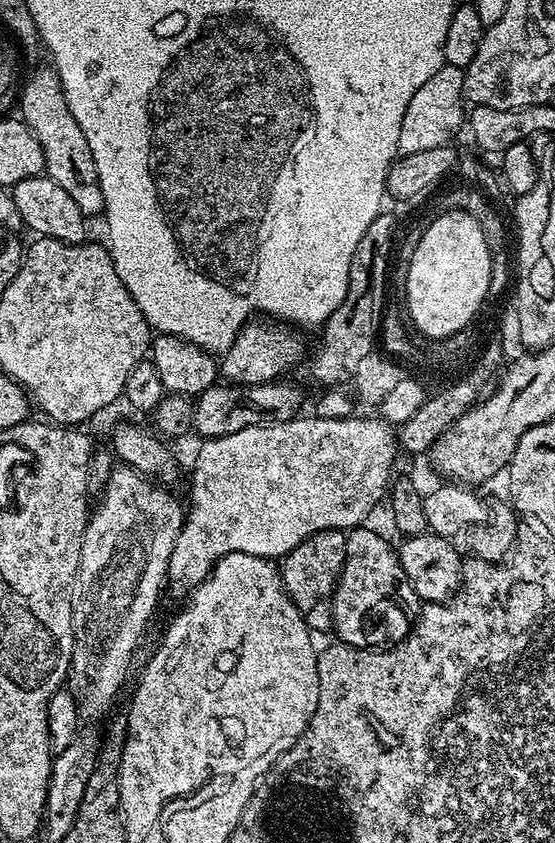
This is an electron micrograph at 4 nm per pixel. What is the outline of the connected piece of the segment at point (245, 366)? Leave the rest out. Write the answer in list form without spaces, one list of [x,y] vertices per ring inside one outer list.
[[[253,318],[236,333],[236,338],[227,352],[223,353],[218,368],[225,381],[233,384],[266,384],[288,372],[296,363],[303,361],[304,340],[299,331],[285,326],[272,318]]]

